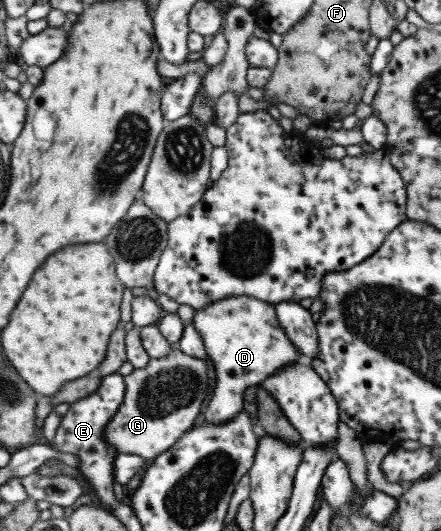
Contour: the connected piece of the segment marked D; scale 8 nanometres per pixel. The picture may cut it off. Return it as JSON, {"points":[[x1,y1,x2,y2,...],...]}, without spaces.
{"points":[[231,296,196,310,195,329,206,343,216,375,214,393,204,412,209,423,225,423,233,419,243,405,241,393,249,385,259,385,283,367,304,361,297,348,287,339,275,321,273,304,248,296]]}

